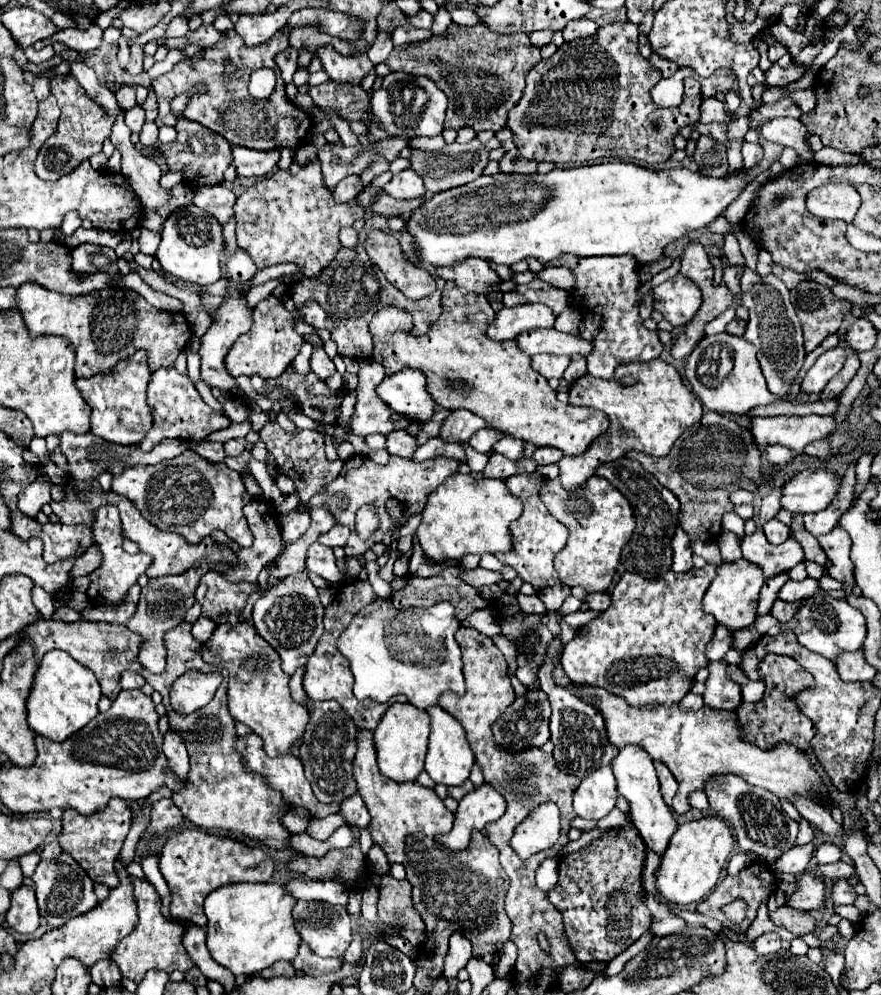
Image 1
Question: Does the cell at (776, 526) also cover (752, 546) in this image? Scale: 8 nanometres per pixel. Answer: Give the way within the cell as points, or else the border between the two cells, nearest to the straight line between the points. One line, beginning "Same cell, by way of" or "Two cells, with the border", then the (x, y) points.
Two cells, with the border (762, 526), (766, 538), (769, 540), (769, 543), (772, 543), (773, 545), (781, 545), (781, 543), (785, 543), (785, 541), (790, 537)

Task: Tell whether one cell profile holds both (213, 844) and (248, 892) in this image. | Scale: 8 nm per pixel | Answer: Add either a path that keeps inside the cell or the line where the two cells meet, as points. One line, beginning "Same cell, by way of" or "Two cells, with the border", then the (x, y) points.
Two cells, with the border (206, 928), (208, 919), (205, 917), (203, 905), (205, 899), (215, 889), (235, 883), (270, 882)

